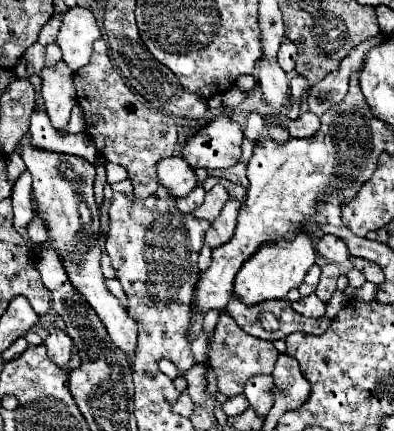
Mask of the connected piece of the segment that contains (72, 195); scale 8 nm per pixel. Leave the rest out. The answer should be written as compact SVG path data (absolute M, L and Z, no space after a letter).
M30 134L22 136L16 152L22 156L28 172L32 174L34 204L36 204L38 216L46 220L46 226L50 230L48 246L54 248L62 256L70 282L94 308L98 318L104 322L112 342L120 350L124 350L128 358L134 358L136 322L128 316L120 300L108 292L104 284L106 278L100 272L100 246L98 246L100 216L98 216L98 204L94 202L94 192L92 192L92 184L96 176L94 166L88 160L82 160L78 156L42 152L30 144Z

